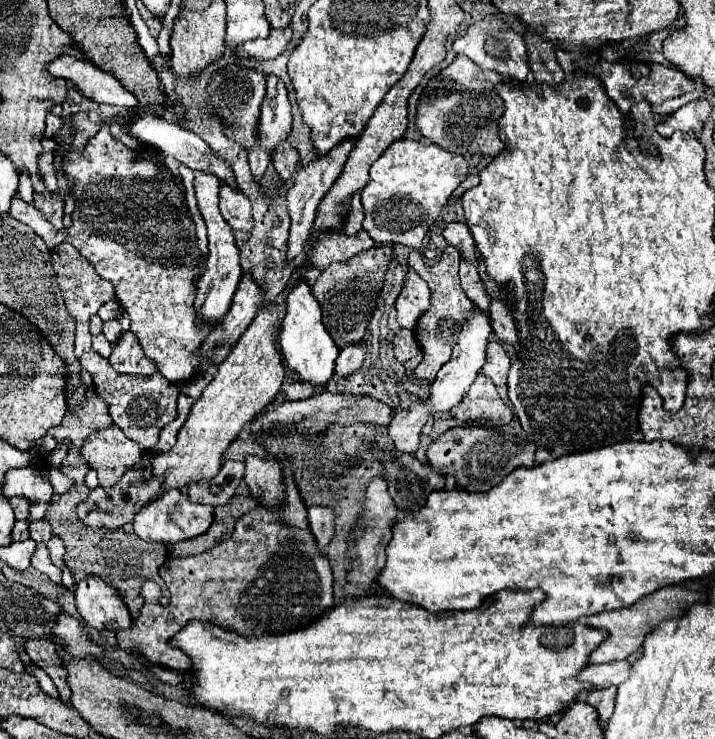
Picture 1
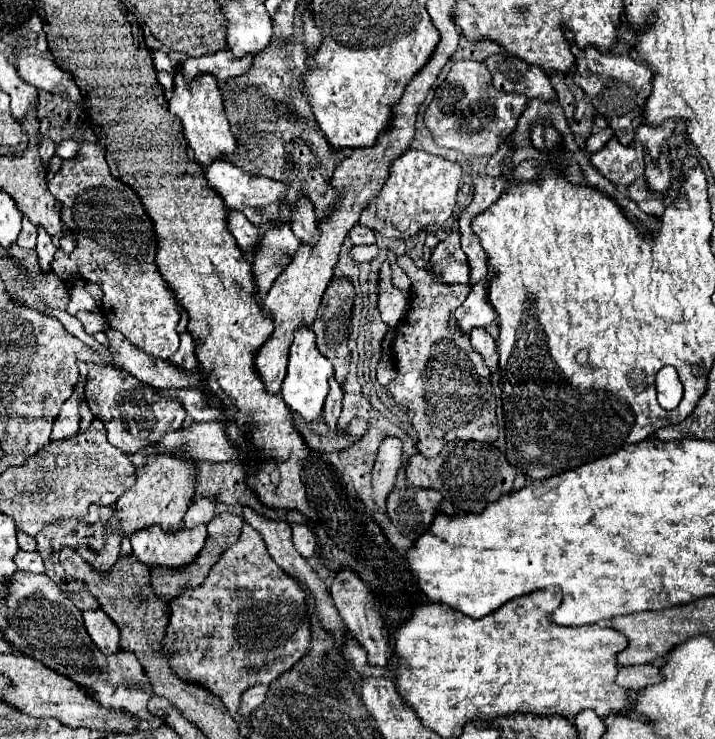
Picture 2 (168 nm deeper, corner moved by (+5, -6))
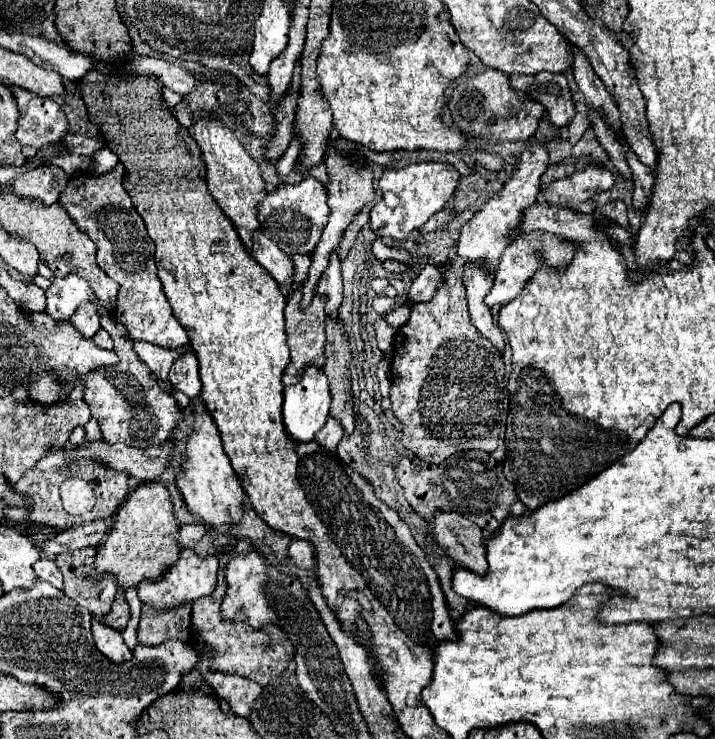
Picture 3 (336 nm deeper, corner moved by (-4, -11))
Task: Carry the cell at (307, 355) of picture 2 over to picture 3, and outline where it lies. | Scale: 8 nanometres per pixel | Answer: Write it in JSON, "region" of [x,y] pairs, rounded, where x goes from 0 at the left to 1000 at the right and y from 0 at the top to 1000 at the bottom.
{"region":[[[429,498],[421,517],[399,525],[396,530],[396,576],[401,590],[410,598],[432,598],[441,593],[441,587],[452,579],[460,563],[460,547],[463,547],[463,533],[460,533],[460,517],[457,509],[449,498]]]}

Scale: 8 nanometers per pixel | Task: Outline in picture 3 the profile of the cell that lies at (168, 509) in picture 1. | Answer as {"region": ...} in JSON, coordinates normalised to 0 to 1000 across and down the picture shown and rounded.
{"region":[[[262,742],[250,750],[250,758],[242,763],[242,769],[236,769],[236,774],[228,779],[225,788],[203,785],[200,790],[194,790],[192,806],[200,817],[208,817],[217,825],[245,825],[259,817],[270,817],[276,809],[292,806],[303,793],[303,771],[306,758],[301,752],[278,755],[270,744]]]}

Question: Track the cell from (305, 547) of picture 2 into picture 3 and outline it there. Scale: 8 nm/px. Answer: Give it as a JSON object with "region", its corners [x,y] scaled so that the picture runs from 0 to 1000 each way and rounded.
{"region":[[[407,731],[404,742],[401,742],[401,752],[407,755],[407,760],[424,771],[438,771],[441,766],[441,750],[438,750],[438,739],[427,731]]]}

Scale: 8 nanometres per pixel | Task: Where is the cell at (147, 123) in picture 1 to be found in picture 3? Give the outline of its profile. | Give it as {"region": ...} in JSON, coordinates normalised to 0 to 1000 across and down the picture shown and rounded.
{"region":[[[432,238],[418,249],[390,249],[382,263],[373,263],[365,276],[365,314],[385,325],[399,344],[435,344],[457,303],[460,279],[452,249]]]}

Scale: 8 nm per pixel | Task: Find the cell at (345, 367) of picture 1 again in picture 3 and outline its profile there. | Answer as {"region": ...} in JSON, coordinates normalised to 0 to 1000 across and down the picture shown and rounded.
{"region":[[[460,563],[457,574],[452,576],[452,582],[446,582],[446,590],[441,590],[441,598],[449,601],[449,604],[457,606],[457,609],[469,609],[477,593],[480,593],[480,579],[477,579],[477,574],[474,574],[469,566]]]}

